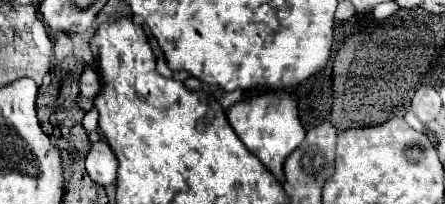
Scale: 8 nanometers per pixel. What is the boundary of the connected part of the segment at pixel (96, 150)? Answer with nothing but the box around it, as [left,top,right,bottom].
[85,141,119,187]

